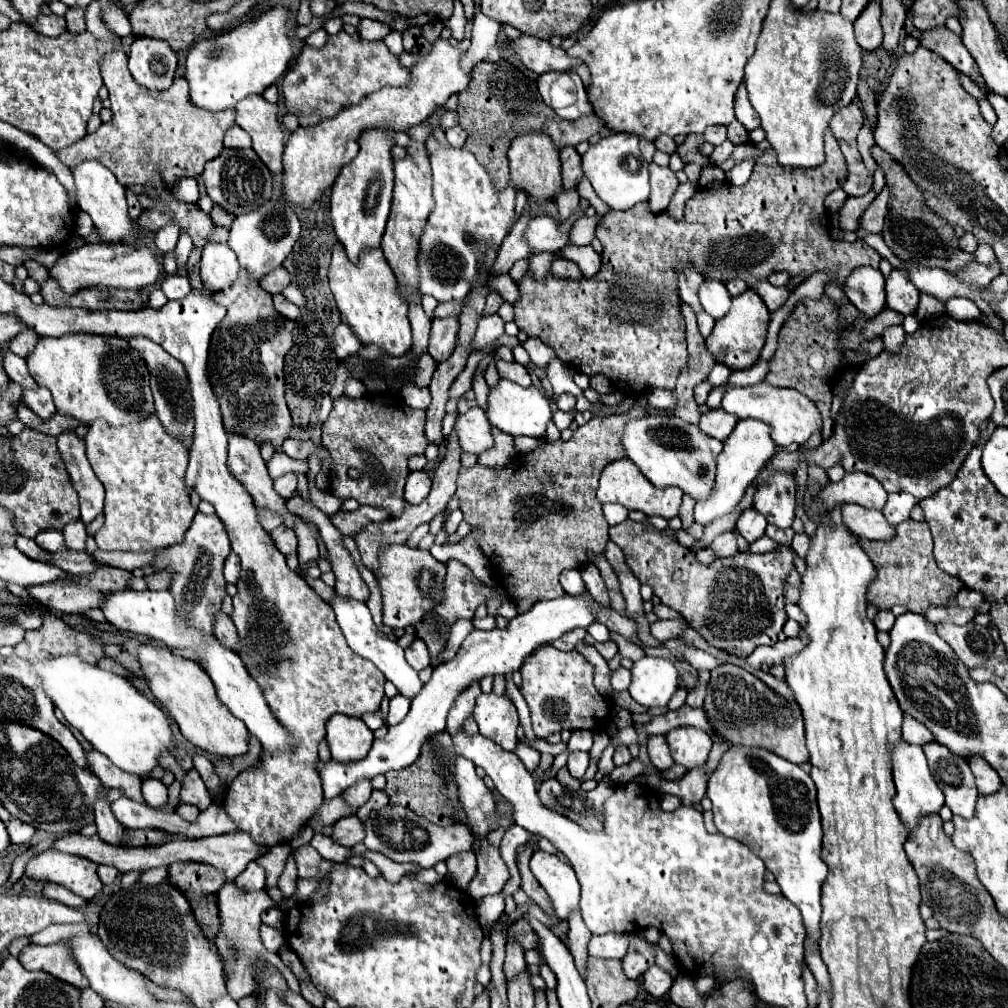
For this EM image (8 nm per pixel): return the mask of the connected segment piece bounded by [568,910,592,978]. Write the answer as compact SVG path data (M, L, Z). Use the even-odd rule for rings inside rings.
M574 910L568 918L568 938L570 938L570 946L572 946L572 954L576 954L576 968L582 974L582 978L586 976L586 960L588 960L588 952L586 952L586 944L592 936L592 932L588 930L588 926L584 924L580 910Z

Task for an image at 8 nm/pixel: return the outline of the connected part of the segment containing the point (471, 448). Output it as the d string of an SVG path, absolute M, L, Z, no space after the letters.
M472 408L466 414L458 416L454 430L458 434L458 440L464 452L478 456L494 446L492 426L482 408Z

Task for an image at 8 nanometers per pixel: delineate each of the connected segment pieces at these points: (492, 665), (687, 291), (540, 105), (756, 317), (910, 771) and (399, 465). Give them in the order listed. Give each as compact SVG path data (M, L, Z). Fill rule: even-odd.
M564 594L564 596L554 598L554 600L536 602L528 612L512 618L508 622L508 626L502 630L500 628L490 630L490 632L474 630L472 634L468 634L468 640L464 640L458 654L452 660L444 662L442 666L434 668L432 678L412 698L412 706L410 706L410 712L406 714L406 718L400 724L390 726L388 734L382 740L374 740L366 758L356 760L356 762L348 762L348 764L336 762L336 760L322 764L322 760L318 760L316 770L318 770L320 780L322 780L324 800L338 796L340 792L344 792L346 788L350 788L352 784L356 784L364 778L374 778L378 774L386 774L390 770L400 770L400 768L410 766L418 758L420 746L424 744L424 740L446 728L448 710L462 690L466 690L472 682L482 680L484 676L516 672L516 670L520 670L524 658L528 654L532 654L540 644L552 642L578 626L588 628L594 622L594 608L596 606L600 606L600 604L598 602L590 604L586 598Z
M686 268L680 278L678 278L678 288L680 288L680 298L694 310L694 314L702 312L702 304L698 302L698 288L702 284L702 276L694 268Z
M506 60L498 62L480 62L472 68L470 84L466 90L460 92L460 102L458 102L458 116L460 116L460 128L468 132L464 150L472 152L480 166L490 174L492 184L496 190L504 190L508 186L508 146L510 142L528 132L544 132L552 138L556 148L566 148L566 146L576 146L582 140L588 140L592 134L602 132L606 126L604 122L598 120L596 114L584 116L576 122L562 120L544 104L544 100L538 96L536 82L524 76L518 68L514 68Z
M748 288L740 296L732 298L730 312L714 324L712 336L706 340L706 346L710 354L716 358L716 362L726 364L730 370L746 370L752 364L756 364L760 350L764 348L768 322L770 322L770 312L764 300L754 290Z
M900 740L890 752L890 764L892 764L892 778L894 778L894 784L896 784L894 808L900 814L900 818L904 820L908 832L912 832L922 816L940 812L940 808L944 806L944 794L940 792L938 784L934 782L934 778L930 774L922 746L914 746L914 744Z
M382 395L378 399L340 396L334 400L332 412L323 424L321 441L336 466L336 474L330 478L330 492L336 498L354 498L360 504L386 510L392 518L404 512L404 484L410 474L408 458L422 454L428 446L422 410L412 410L404 404L404 400ZM350 468L362 470L362 476L352 480L348 476Z

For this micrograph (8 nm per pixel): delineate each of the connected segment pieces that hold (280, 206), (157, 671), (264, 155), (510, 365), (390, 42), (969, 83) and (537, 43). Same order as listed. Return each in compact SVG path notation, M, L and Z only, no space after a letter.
M270 200L268 204L262 204L256 212L248 212L244 216L234 218L228 246L236 252L238 262L248 272L248 276L254 282L260 282L262 276L266 276L284 262L294 242L298 240L298 234L300 220L294 212L294 206L288 204L286 200Z
M150 642L140 646L138 658L152 694L164 704L164 708L180 726L180 732L188 742L192 742L208 754L222 758L244 756L248 752L250 734L244 722L230 714L228 708L218 700L214 682L200 668L200 664L196 664L194 660L174 656L168 648L154 648L150 646Z
M246 96L236 104L236 124L246 130L252 138L252 148L264 160L272 174L282 172L282 152L284 152L284 132L278 120L278 106L266 102L262 96Z
M498 360L498 362L496 362L496 368L498 368L498 372L500 372L504 378L508 378L508 380L520 384L520 386L530 386L530 374L526 372L526 368L524 368L522 364Z
M392 30L388 36L384 36L384 44L388 46L388 50L392 52L392 54L402 54L402 34L400 32L396 32L396 30Z
M959 73L960 82L963 88L975 99L979 100L981 98L986 98L985 93L980 90L976 83L974 83L968 76L963 76Z
M522 34L518 40L510 40L510 48L516 52L522 64L536 74L550 70L568 70L580 64L580 60L568 58L562 48L554 48L550 46L550 42L528 34Z

